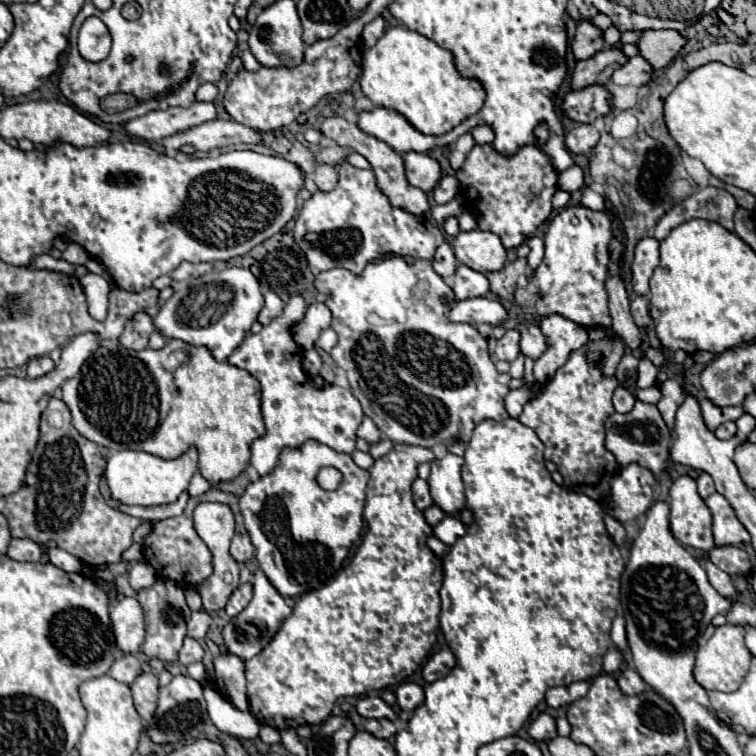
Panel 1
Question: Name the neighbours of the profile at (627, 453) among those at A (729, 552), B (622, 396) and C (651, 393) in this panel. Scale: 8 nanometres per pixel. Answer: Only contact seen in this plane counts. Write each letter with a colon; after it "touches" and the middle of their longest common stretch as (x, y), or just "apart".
A: apart
B: touches (626, 412)
C: touches (644, 402)

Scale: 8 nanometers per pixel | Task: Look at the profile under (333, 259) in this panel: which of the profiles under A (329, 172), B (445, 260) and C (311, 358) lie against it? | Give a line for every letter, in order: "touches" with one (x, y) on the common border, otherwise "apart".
A: touches (335, 185)
B: touches (436, 250)
C: apart

